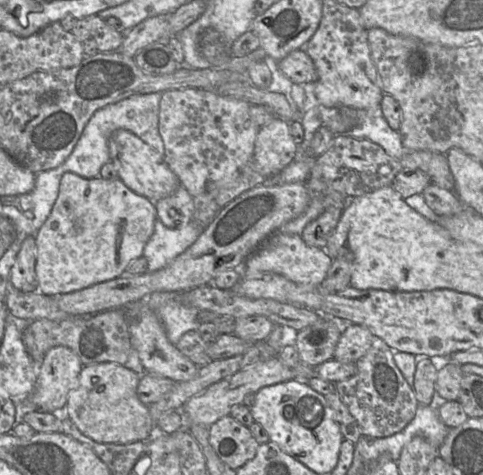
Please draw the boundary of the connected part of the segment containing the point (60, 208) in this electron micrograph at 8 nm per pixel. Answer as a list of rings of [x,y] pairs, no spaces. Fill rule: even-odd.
[[[66,172],[52,211],[35,234],[39,292],[58,296],[120,277],[132,261],[143,256],[156,219],[155,203],[131,191],[120,178],[87,179]]]

